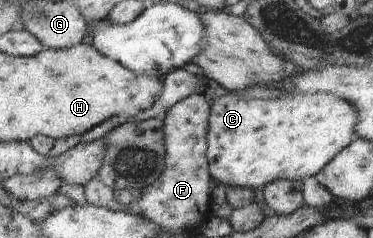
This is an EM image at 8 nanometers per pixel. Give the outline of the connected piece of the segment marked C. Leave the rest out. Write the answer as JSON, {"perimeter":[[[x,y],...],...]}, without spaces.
{"perimeter":[[[314,92],[293,96],[279,95],[276,98],[245,98],[241,94],[221,94],[210,100],[207,120],[206,151],[207,168],[211,183],[220,182],[224,188],[247,188],[262,191],[273,180],[301,181],[315,176],[340,150],[357,139],[355,134],[355,110],[343,98],[333,94]]]}

